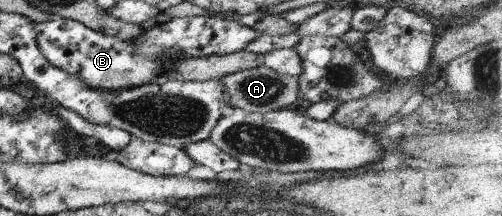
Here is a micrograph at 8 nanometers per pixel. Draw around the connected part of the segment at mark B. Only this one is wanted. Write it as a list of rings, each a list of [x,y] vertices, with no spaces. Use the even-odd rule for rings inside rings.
[[[190,16],[173,18],[164,24],[157,24],[135,40],[121,40],[115,36],[103,35],[90,30],[79,22],[50,17],[45,22],[33,25],[35,44],[39,52],[58,70],[79,76],[87,88],[99,90],[123,90],[131,86],[141,86],[147,82],[163,79],[165,56],[173,58],[200,58],[211,54],[230,54],[243,51],[247,42],[259,35],[255,30],[239,25],[235,21],[220,16]]]

